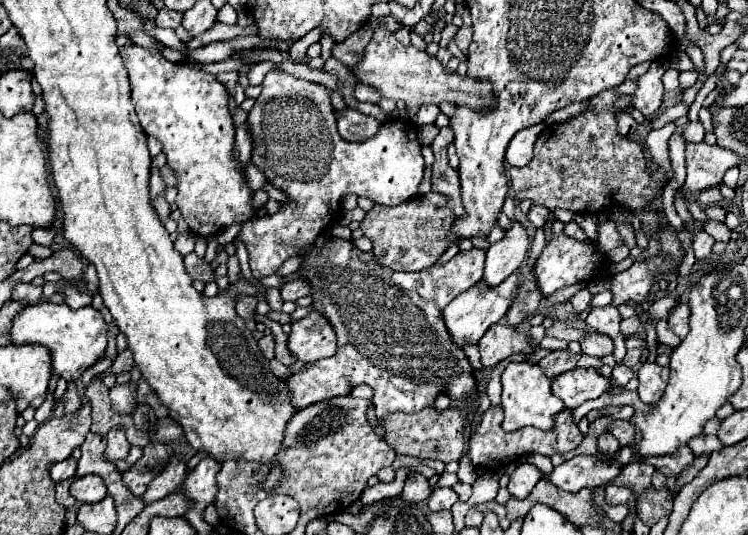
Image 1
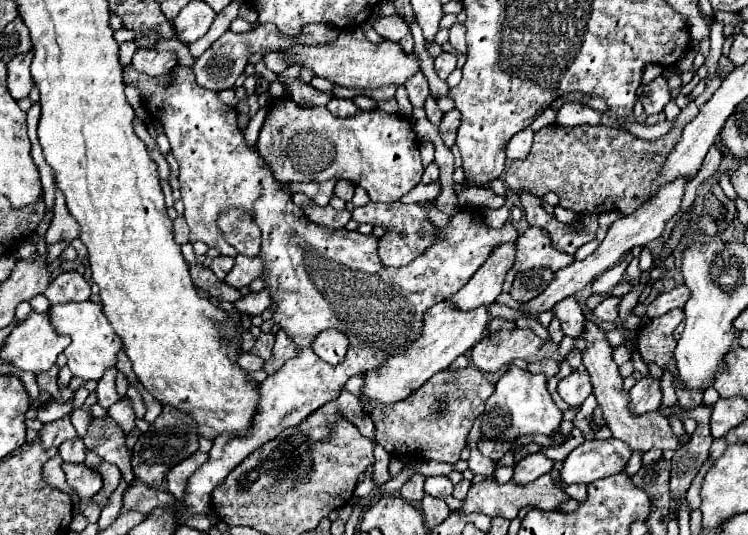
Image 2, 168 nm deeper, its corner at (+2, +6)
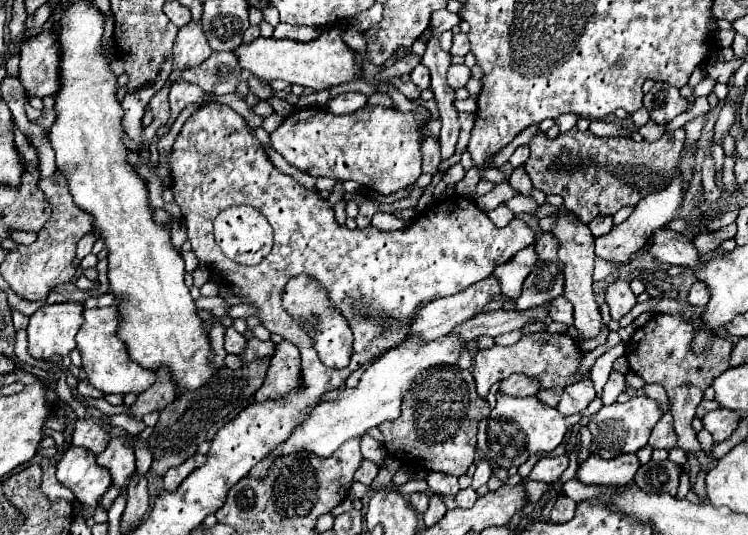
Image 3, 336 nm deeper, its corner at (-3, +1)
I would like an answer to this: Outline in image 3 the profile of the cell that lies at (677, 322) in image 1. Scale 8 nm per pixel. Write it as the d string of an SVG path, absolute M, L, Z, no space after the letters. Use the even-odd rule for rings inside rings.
M654 315L644 327L638 327L632 339L626 343L626 361L634 373L638 373L646 383L658 383L666 389L670 399L670 411L674 417L674 431L678 437L678 447L686 453L694 455L700 463L700 471L706 473L716 465L714 457L702 451L700 443L696 441L696 431L692 429L692 419L698 403L704 397L704 389L712 385L712 381L728 369L732 343L724 337L712 337L712 343L702 351L696 353L692 349L692 341L696 337L698 327L702 325L700 319L686 321L682 315Z

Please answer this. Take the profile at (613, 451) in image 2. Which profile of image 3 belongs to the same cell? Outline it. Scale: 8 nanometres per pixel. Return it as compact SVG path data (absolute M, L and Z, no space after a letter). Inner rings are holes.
M626 453L610 461L598 455L590 455L578 467L578 481L582 481L584 485L617 485L620 487L620 485L628 485L634 479L638 467L640 467L640 461L634 453Z

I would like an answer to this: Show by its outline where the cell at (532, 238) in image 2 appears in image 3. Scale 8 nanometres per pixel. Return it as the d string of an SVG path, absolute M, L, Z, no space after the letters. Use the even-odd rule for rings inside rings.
M530 247L530 249L518 251L508 263L498 265L494 269L492 277L496 277L500 281L502 295L506 295L510 299L518 299L518 295L522 291L524 277L528 277L528 273L536 265L536 261L538 261L538 257L534 253L534 247Z

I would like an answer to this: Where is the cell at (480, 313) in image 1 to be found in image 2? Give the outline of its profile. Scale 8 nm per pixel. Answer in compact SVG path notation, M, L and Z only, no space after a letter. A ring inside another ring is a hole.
M451 302L435 304L425 314L421 338L417 338L413 346L409 346L405 352L391 356L381 366L381 370L369 372L369 376L365 376L363 394L359 398L361 404L365 404L367 400L371 400L373 404L393 404L397 400L403 400L405 396L415 392L425 380L429 380L433 374L445 370L457 356L469 352L485 336L487 324L489 324L487 306L461 310Z

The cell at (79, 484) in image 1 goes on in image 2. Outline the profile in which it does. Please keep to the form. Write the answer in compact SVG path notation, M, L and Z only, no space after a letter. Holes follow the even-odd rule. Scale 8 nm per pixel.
M63 464L69 486L77 492L79 498L91 498L101 490L101 476L97 470L89 470L83 464Z

